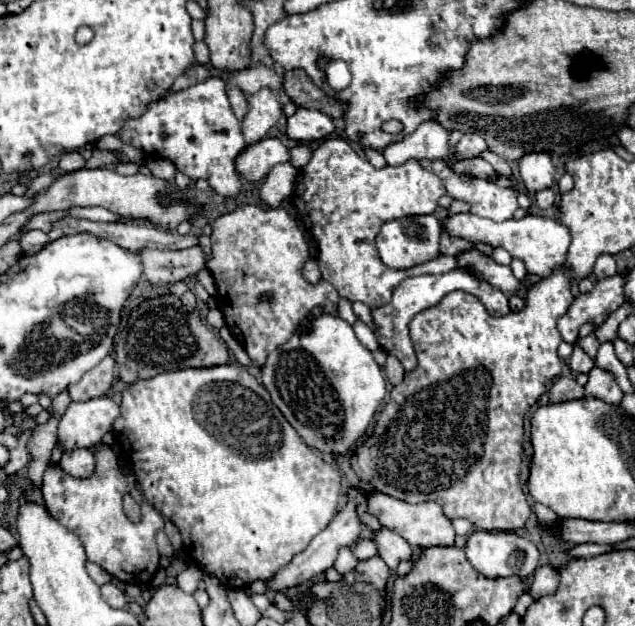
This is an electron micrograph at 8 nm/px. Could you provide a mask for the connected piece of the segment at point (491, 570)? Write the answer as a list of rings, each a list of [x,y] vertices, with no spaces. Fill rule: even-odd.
[[[483,530],[473,532],[467,538],[465,554],[473,570],[479,570],[479,574],[483,574],[485,578],[507,578],[507,576],[527,578],[539,566],[539,550],[535,548],[535,544],[517,536],[515,532],[483,532]],[[517,552],[519,552],[519,560],[517,560]]]

